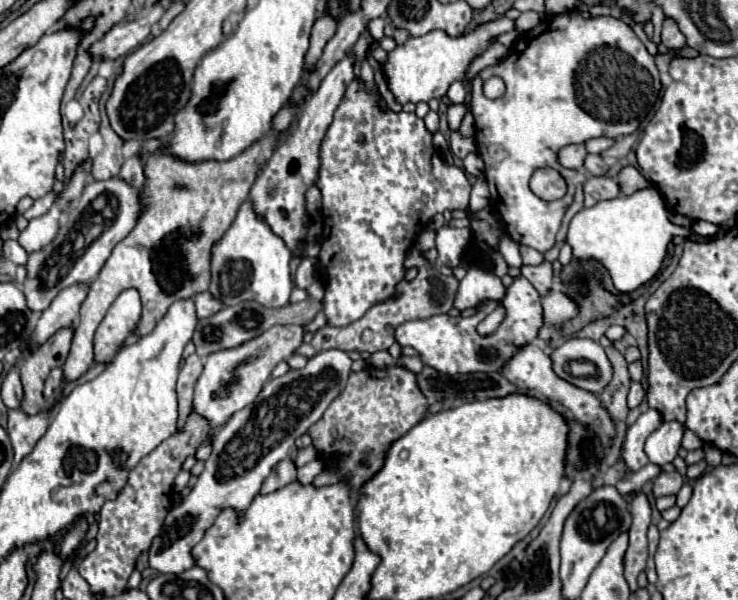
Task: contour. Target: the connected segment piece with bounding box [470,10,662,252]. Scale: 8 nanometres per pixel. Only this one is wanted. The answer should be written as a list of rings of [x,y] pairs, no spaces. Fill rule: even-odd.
[[[580,10],[554,14],[544,18],[536,28],[522,34],[510,54],[494,64],[484,68],[472,82],[474,98],[470,112],[474,114],[474,130],[476,130],[476,148],[480,158],[484,160],[486,182],[490,186],[490,208],[498,214],[504,230],[518,244],[530,246],[538,252],[546,252],[554,246],[556,232],[560,228],[562,216],[574,200],[574,170],[568,170],[556,162],[556,154],[560,148],[574,142],[588,142],[590,138],[610,136],[618,138],[624,134],[632,134],[638,130],[640,122],[646,118],[650,108],[658,102],[660,96],[660,78],[658,68],[654,64],[654,56],[646,50],[642,40],[634,34],[634,30],[614,18],[614,16],[590,16],[584,18]],[[498,76],[506,84],[504,96],[496,100],[488,100],[482,92],[482,82]],[[536,168],[554,168],[558,170],[566,184],[568,192],[564,198],[554,202],[544,202],[528,188],[530,176]]]

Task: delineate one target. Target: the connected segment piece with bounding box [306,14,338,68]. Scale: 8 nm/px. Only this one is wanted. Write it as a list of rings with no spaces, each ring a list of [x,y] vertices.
[[[322,14],[314,28],[312,28],[312,38],[310,38],[310,50],[306,54],[306,68],[312,68],[314,62],[320,58],[326,42],[334,36],[336,32],[336,24],[338,24],[338,18],[332,18],[328,14]]]

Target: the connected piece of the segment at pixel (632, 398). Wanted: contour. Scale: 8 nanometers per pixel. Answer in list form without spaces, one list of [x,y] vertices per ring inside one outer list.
[[[632,382],[630,394],[628,394],[628,406],[630,406],[630,408],[636,408],[636,406],[642,402],[644,394],[646,394],[646,392],[644,392],[642,384],[640,384],[640,382]]]

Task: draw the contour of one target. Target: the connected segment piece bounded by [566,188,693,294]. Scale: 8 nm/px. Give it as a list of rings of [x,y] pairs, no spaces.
[[[646,188],[638,190],[632,196],[618,196],[614,200],[598,202],[592,208],[582,208],[570,222],[568,244],[572,246],[574,258],[600,260],[616,286],[618,292],[634,292],[646,284],[660,270],[666,256],[666,248],[672,236],[688,238],[691,229],[676,226],[666,216],[666,206],[658,190]]]

